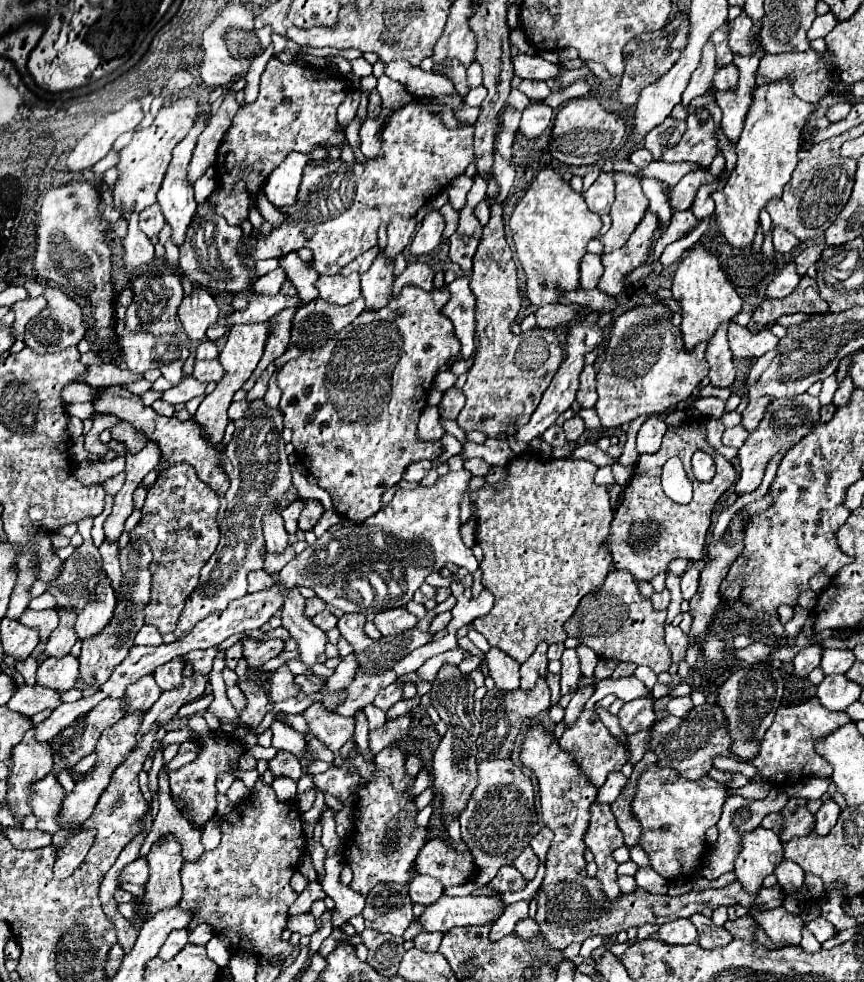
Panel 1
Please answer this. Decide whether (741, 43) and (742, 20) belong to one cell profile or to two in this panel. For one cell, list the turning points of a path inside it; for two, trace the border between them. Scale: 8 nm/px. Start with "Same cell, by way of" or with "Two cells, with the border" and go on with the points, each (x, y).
Same cell, by way of (744, 32)

